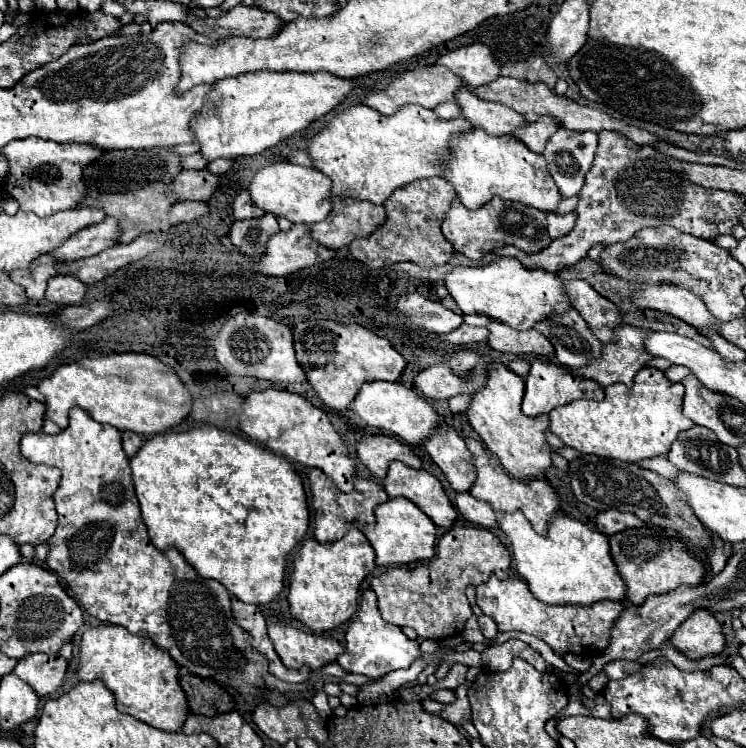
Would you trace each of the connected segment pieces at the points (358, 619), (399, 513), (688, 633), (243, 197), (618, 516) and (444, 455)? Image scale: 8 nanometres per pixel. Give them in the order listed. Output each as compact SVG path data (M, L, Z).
M365 590L361 596L361 604L359 610L355 614L355 618L351 620L349 628L347 628L347 636L345 636L345 648L347 652L343 656L339 656L339 664L351 672L351 674L363 674L367 678L381 678L391 670L397 668L409 668L415 660L419 660L423 654L419 650L417 640L409 640L399 626L395 624L387 624L381 618L381 612L377 608L377 596L373 590Z
M391 498L385 504L375 508L375 524L365 526L363 534L371 542L377 554L377 566L405 566L417 560L429 560L435 556L435 538L437 526L425 512L421 512L407 498Z
M697 610L675 630L669 642L687 658L699 660L721 654L725 648L725 634L711 612Z
M243 190L243 192L235 198L235 202L233 202L233 216L235 216L237 220L261 218L263 214L265 214L265 212L255 206L255 202L251 200L251 196L249 196L247 190Z
M607 510L607 512L599 512L595 516L595 526L607 536L617 534L627 528L641 526L641 524L643 522L635 514L627 514L627 512L619 512L619 510Z
M443 424L443 428L425 442L425 450L441 468L455 492L471 490L471 484L475 484L475 466L471 464L471 452L467 452L465 440L453 426Z

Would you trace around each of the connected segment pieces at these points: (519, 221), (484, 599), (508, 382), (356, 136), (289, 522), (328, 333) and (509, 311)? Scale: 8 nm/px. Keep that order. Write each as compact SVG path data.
M493 198L489 204L485 204L479 210L469 210L459 200L453 200L453 206L443 222L443 236L455 246L457 252L465 254L471 260L481 260L485 254L493 252L495 248L509 244L529 254L547 248L547 238L551 244L551 236L547 234L545 212L519 202L507 202L501 198Z
M491 576L485 584L477 588L477 604L485 616L495 620L499 632L509 632L509 630L527 632L549 644L557 656L571 652L575 656L589 656L589 658L601 654L607 648L611 626L617 620L619 612L623 610L621 602L609 602L609 600L591 606L569 606L569 604L547 606L531 594L525 580L521 578L499 580L497 576Z
M487 366L487 384L485 388L473 394L471 404L467 408L467 418L473 430L483 438L485 446L499 458L501 466L513 478L529 480L551 466L551 448L545 442L543 434L549 428L549 416L525 416L521 412L523 390L525 382L521 376L517 376L505 366Z
M405 104L393 116L383 116L367 106L351 106L337 114L309 144L309 156L333 182L333 194L355 196L383 204L397 188L415 180L443 176L451 152L449 140L473 126L465 120L439 120L433 110Z
M203 426L203 428L191 430L191 432L155 434L151 440L147 440L143 444L143 448L137 452L137 456L131 458L131 470L133 470L135 492L137 492L137 500L141 504L141 514L143 514L149 538L159 550L167 550L169 546L175 546L179 552L183 552L183 556L189 560L189 564L197 570L197 574L201 578L213 578L213 580L221 582L233 596L237 596L239 600L249 602L249 604L267 604L283 590L287 560L293 554L293 550L297 548L297 544L303 540L303 536L307 534L307 528L309 528L309 506L307 506L303 480L287 458L277 456L271 450L265 450L263 446L259 446L247 438L241 438L237 434L231 434L227 430L221 430L215 426Z
M305 320L295 326L293 334L297 360L309 384L333 410L347 410L365 382L395 382L405 368L403 356L385 338L379 338L371 330L357 324L343 326L331 320Z
M501 258L499 262L481 268L455 266L447 274L445 286L463 314L485 314L515 330L531 330L539 320L559 316L571 308L571 300L559 276L541 268L529 270L517 258Z

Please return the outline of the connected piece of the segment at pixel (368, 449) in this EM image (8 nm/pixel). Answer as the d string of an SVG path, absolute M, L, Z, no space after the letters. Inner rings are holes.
M387 434L363 436L357 442L357 454L359 454L359 460L371 470L371 474L375 474L379 478L385 478L389 464L393 460L399 460L417 470L423 468L421 460L413 454L413 450L407 444L403 444L399 438L387 436Z

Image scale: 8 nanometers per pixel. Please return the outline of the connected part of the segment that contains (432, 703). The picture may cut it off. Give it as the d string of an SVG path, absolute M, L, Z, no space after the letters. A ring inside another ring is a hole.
M465 684L457 688L457 700L453 704L441 704L437 700L427 698L427 700L421 702L421 706L423 706L425 712L437 714L437 716L441 716L443 720L449 720L455 726L461 726L463 720L471 718L471 706L469 706L469 700L467 700L467 686Z

